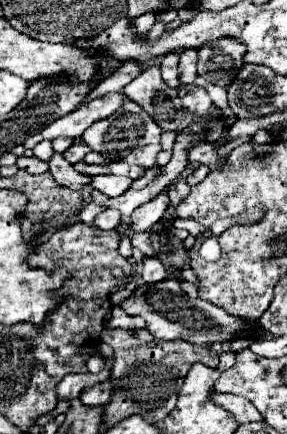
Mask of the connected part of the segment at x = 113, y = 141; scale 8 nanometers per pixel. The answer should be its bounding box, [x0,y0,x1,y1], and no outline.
[82,96,162,168]

